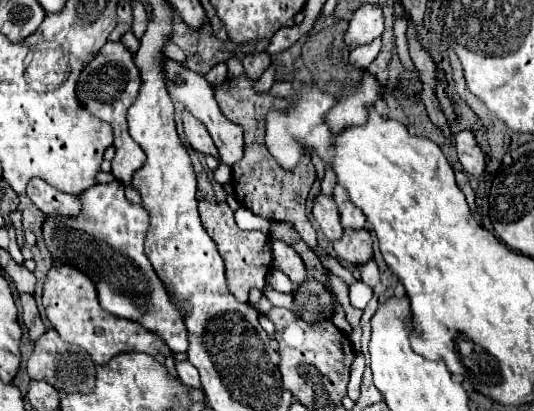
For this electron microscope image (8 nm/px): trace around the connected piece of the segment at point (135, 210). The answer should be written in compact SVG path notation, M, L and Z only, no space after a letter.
M120 181L94 185L82 191L80 199L80 217L48 217L44 223L44 241L54 255L54 261L84 271L96 283L100 305L108 313L138 321L164 339L174 353L186 353L188 335L184 321L144 253L144 235L150 223L148 211L142 205L126 201L124 185Z

